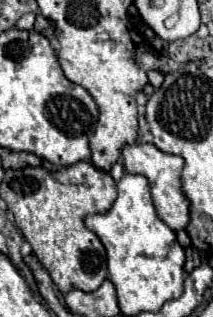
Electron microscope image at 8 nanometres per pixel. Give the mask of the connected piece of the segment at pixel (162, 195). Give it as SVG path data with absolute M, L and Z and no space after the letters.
M136 143L136 145L126 145L122 149L122 161L124 161L124 169L128 173L144 175L150 181L150 187L152 187L152 193L154 193L152 203L156 207L158 217L172 231L184 229L188 225L188 221L190 221L190 217L188 217L188 201L182 195L182 183L180 183L180 173L182 173L182 167L184 167L184 159L180 159L178 155L164 153L156 145L140 145L140 143Z

